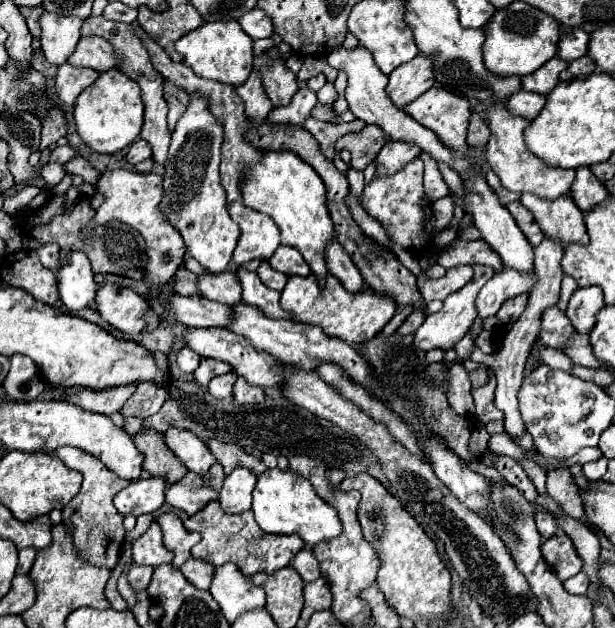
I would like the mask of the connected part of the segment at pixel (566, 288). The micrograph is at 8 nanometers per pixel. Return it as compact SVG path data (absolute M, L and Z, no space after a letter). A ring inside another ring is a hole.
M565 276L565 278L563 278L563 284L561 284L561 300L559 300L559 304L557 304L561 310L565 310L567 302L569 302L569 296L571 296L575 290L577 290L577 282L575 282L571 276Z

